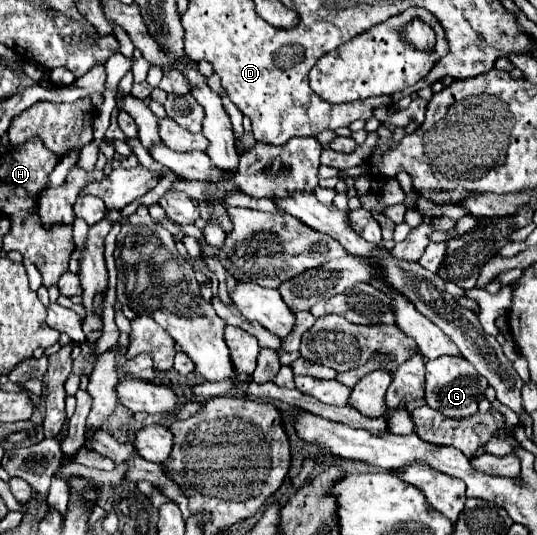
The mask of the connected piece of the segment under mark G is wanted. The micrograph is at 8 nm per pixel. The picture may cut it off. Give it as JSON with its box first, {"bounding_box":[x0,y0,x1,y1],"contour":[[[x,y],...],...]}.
{"bounding_box":[425,357,487,417],"contour":[[[439,357],[425,363],[425,401],[445,417],[469,417],[477,413],[479,401],[485,397],[487,381],[463,357]]]}

